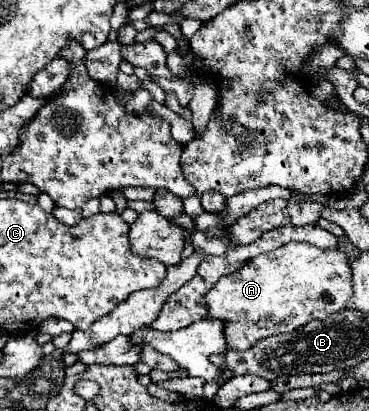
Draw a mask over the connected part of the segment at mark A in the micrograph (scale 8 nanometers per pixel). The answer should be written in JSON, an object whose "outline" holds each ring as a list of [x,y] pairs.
{"outline":[[[285,244],[279,250],[269,252],[267,256],[257,256],[249,260],[241,270],[235,274],[229,274],[221,278],[207,294],[207,306],[209,306],[209,316],[223,320],[225,322],[225,336],[229,342],[229,350],[247,350],[251,348],[257,340],[273,336],[273,334],[283,334],[283,332],[293,332],[295,328],[307,324],[309,320],[323,320],[333,312],[345,310],[347,302],[353,294],[351,288],[351,266],[349,258],[343,250],[321,250],[311,244]]]}

